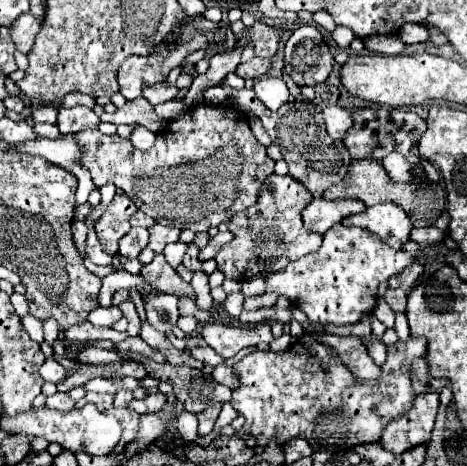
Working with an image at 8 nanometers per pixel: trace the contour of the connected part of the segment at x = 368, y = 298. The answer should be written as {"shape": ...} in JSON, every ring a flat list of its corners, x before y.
{"shape":[[336,224,324,234,324,242,316,254,298,258,280,274,270,274,266,278,266,292,290,298,318,326,358,324,376,306,382,280,390,280,390,276,404,270,412,260,410,252,392,250,366,230]]}

